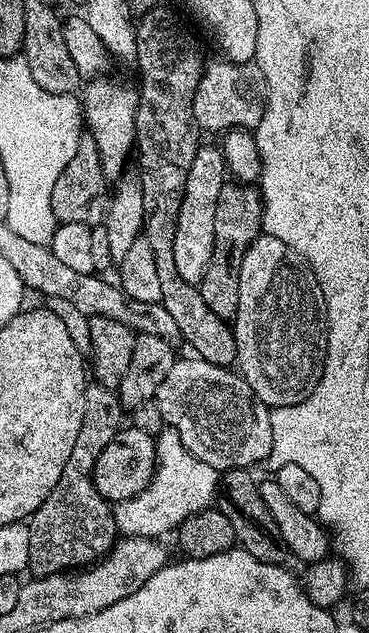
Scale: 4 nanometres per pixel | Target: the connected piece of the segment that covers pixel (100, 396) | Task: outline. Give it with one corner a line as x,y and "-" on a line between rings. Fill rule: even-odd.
98,382
88,383
85,390
85,418
81,418
81,430
77,434
77,442
69,453
69,462
65,462
65,470
61,470
61,478
57,486
41,502
41,506
29,517
29,568
36,577
52,576
54,572
70,572
82,570
100,560
111,551
117,539
112,505
97,490
91,480
93,470
97,466
97,458
101,458
101,450
109,446
113,434
125,424
125,409
119,400
116,389
106,388

